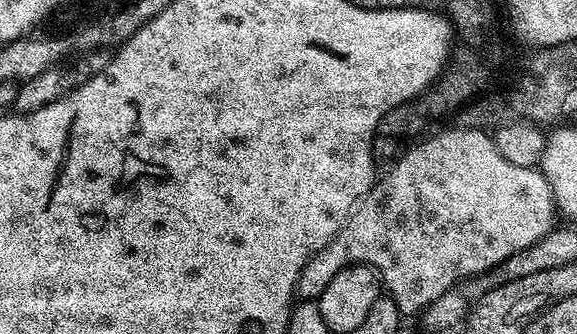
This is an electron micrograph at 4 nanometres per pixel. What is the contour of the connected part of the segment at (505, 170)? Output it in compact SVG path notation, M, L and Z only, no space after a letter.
M449 129L449 131L441 132L440 135L430 135L426 136L428 139L424 143L419 143L416 147L409 148L408 151L406 148L400 154L399 160L393 165L393 169L386 172L378 181L372 183L367 194L355 204L355 210L347 218L342 229L335 234L333 241L329 241L329 245L325 245L325 249L321 249L307 262L299 278L297 288L297 295L300 300L318 300L320 293L325 289L325 285L329 285L329 281L333 281L333 277L337 277L337 273L341 273L341 269L362 265L372 267L377 272L386 294L395 300L400 316L418 316L426 310L431 302L437 301L447 291L452 290L456 284L463 285L461 283L465 282L466 279L471 279L474 275L483 275L486 271L493 270L494 272L496 269L501 268L503 263L513 257L514 254L529 249L550 234L557 223L555 221L557 208L555 205L555 194L551 192L549 181L543 176L542 170L534 167L513 165L513 161L505 161L505 157L501 157L501 153L497 153L497 145L494 138L486 130L465 129L464 131L459 131Z

